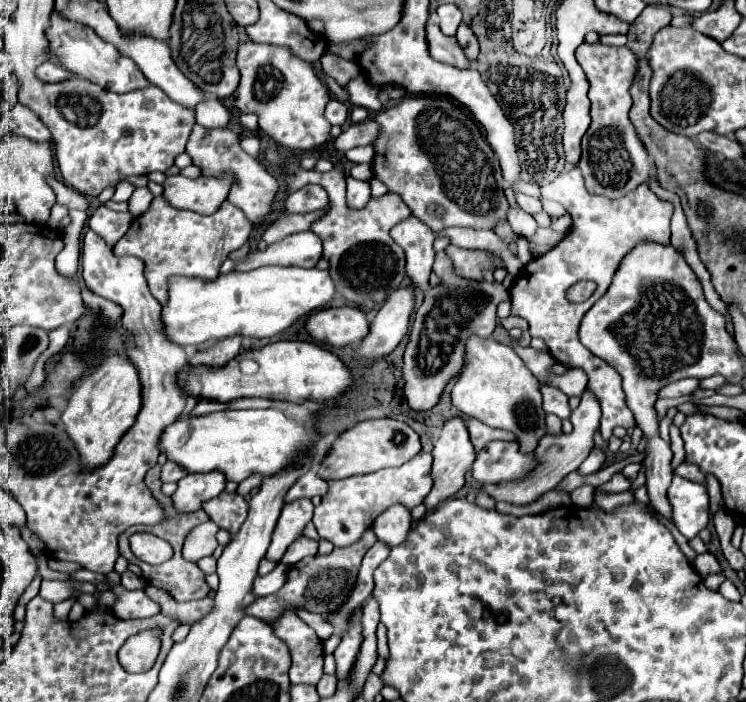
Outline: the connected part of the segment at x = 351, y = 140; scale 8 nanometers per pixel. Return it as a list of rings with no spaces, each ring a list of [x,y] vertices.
[[[368,118],[360,124],[350,124],[350,128],[344,130],[334,140],[334,148],[338,152],[346,152],[346,150],[356,148],[356,146],[368,146],[368,144],[372,144],[372,140],[376,140],[378,134],[380,134],[380,126],[376,126],[376,122]]]

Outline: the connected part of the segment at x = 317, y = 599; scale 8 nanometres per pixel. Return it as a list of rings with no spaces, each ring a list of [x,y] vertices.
[[[368,528],[368,530],[364,532],[364,536],[362,536],[358,542],[354,542],[354,544],[350,544],[350,546],[346,546],[346,548],[334,548],[334,550],[332,550],[330,554],[326,554],[326,556],[318,556],[318,554],[316,554],[316,556],[308,556],[308,558],[300,560],[298,564],[290,566],[286,584],[284,584],[278,592],[256,600],[256,602],[246,610],[246,614],[256,616],[256,618],[260,618],[260,620],[264,620],[264,622],[272,622],[272,620],[278,618],[278,616],[282,614],[282,610],[286,610],[286,608],[288,608],[288,610],[296,610],[296,608],[300,606],[300,608],[306,608],[306,610],[318,612],[318,614],[328,614],[328,612],[338,610],[338,608],[344,604],[348,592],[352,590],[352,586],[354,586],[354,582],[356,582],[358,568],[360,568],[360,562],[362,562],[364,554],[368,552],[368,548],[370,548],[374,542],[376,542],[376,536],[374,536],[374,532]]]

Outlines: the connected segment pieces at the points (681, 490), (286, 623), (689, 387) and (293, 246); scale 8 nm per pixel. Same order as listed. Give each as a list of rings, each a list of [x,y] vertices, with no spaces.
[[[674,476],[668,488],[668,500],[674,508],[672,520],[688,540],[698,536],[698,532],[708,526],[710,510],[704,484],[696,484],[680,476]]]
[[[284,612],[284,616],[280,616],[280,620],[276,620],[276,624],[270,626],[292,654],[290,682],[318,684],[318,680],[324,674],[324,648],[316,632],[294,612]]]
[[[684,378],[678,382],[672,382],[668,386],[664,386],[658,392],[658,398],[680,398],[680,396],[688,396],[698,388],[698,380],[696,378]]]
[[[306,230],[300,234],[290,234],[276,244],[270,244],[264,252],[262,250],[250,252],[232,270],[248,272],[248,270],[268,266],[268,264],[312,268],[316,266],[320,256],[322,256],[322,240],[314,232]]]

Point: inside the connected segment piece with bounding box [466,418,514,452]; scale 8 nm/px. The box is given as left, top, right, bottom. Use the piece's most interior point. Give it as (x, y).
(479, 433)

